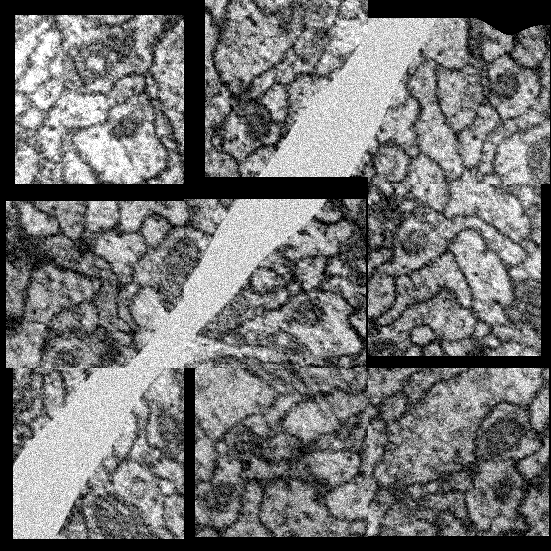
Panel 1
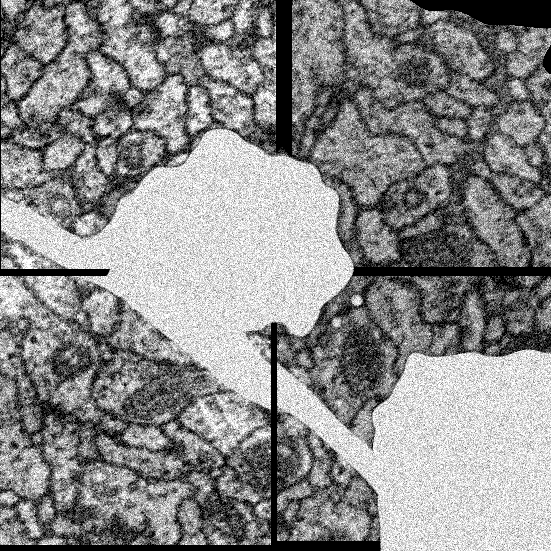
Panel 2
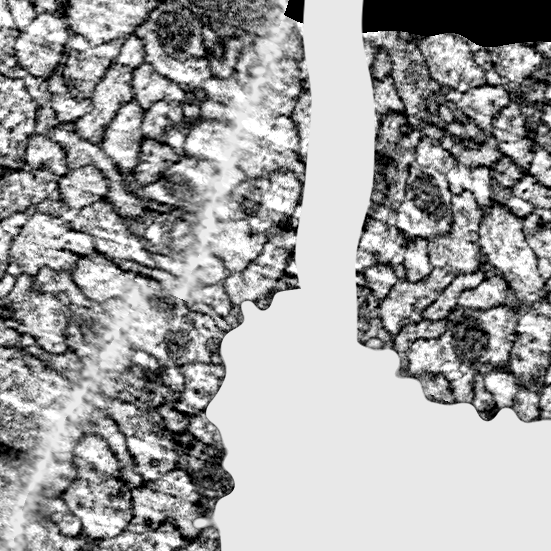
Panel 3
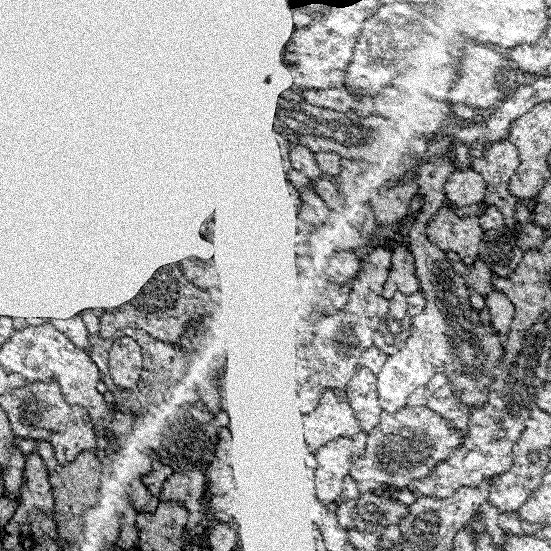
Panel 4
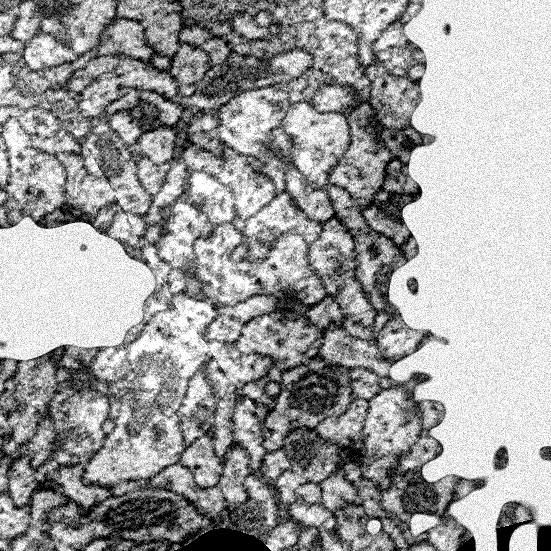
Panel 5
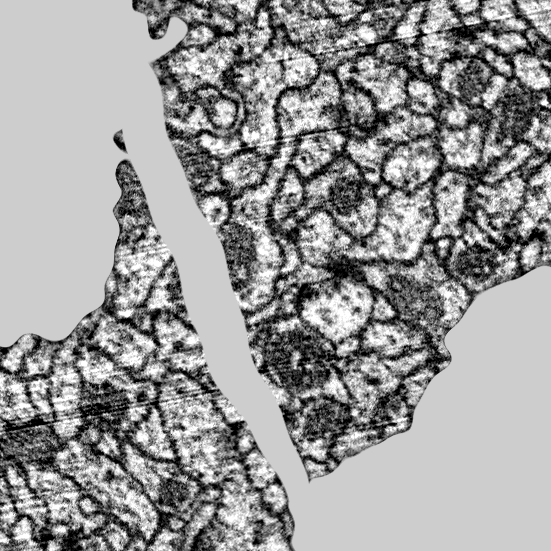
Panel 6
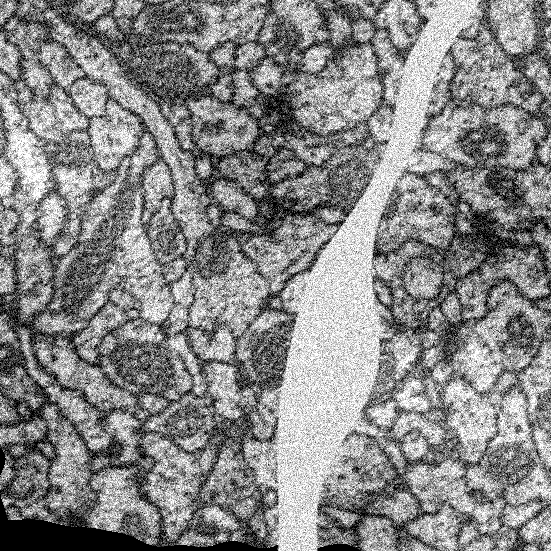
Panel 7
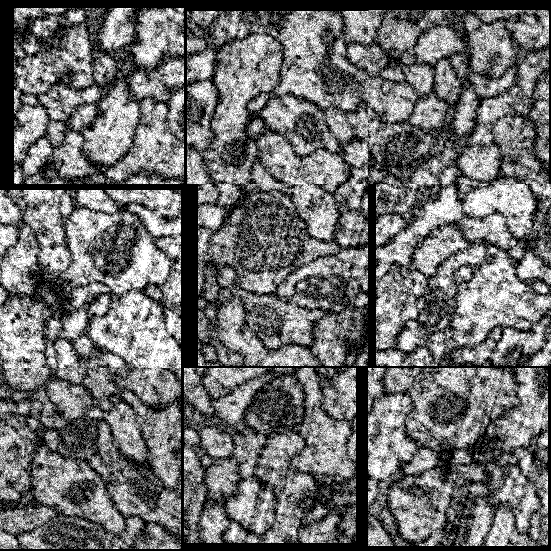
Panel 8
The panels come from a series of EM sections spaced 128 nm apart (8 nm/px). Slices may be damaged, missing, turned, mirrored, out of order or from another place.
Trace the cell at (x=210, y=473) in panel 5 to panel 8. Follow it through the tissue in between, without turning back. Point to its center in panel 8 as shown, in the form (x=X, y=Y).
(x=295, y=493)

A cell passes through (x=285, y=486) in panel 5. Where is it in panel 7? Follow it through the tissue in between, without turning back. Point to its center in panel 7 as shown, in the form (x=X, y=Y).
(x=345, y=479)

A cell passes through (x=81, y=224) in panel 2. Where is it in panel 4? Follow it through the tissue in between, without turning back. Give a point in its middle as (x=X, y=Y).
(x=343, y=270)

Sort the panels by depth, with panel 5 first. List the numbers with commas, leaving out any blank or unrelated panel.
5, 6, 2, 1, 3, 8, 4, 7

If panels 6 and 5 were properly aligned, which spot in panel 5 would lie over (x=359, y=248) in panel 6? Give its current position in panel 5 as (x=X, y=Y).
(x=262, y=278)

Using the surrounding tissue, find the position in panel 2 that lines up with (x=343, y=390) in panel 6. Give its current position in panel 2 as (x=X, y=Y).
(x=208, y=494)

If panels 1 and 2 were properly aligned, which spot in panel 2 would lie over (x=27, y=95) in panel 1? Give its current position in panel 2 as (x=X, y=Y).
(x=468, y=103)

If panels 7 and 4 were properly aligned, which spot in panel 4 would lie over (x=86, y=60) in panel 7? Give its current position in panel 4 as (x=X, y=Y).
(x=474, y=158)

